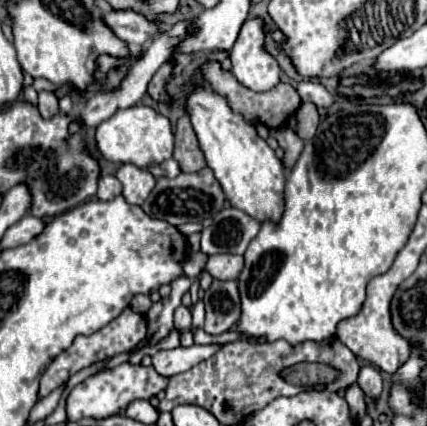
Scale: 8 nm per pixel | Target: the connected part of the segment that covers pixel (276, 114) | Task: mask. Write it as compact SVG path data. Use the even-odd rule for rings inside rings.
M207 63L207 65L203 67L203 73L205 73L205 79L209 81L211 89L217 91L219 95L223 95L235 111L239 111L239 113L245 115L247 121L251 121L253 117L257 117L263 125L277 129L277 127L283 127L285 119L287 119L291 113L295 113L295 111L299 109L299 105L301 105L301 99L299 99L297 91L295 91L293 85L289 85L289 83L279 83L279 85L275 85L271 91L255 93L255 91L249 91L247 87L243 87L231 73L225 73L219 63Z

